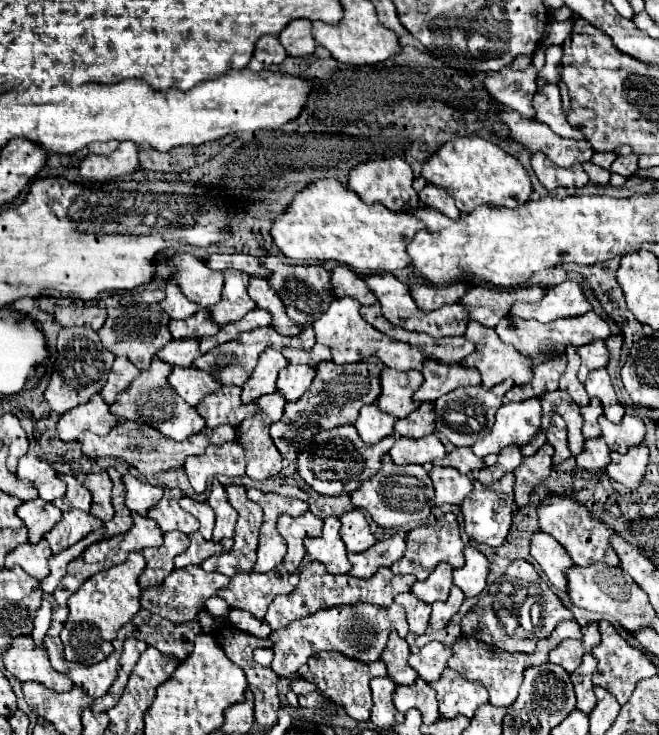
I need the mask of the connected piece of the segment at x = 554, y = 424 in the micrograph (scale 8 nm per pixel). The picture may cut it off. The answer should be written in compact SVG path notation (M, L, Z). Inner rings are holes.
M548 414L542 418L542 432L544 432L546 440L554 446L554 456L552 456L554 464L560 464L572 456L568 450L566 424L558 414Z

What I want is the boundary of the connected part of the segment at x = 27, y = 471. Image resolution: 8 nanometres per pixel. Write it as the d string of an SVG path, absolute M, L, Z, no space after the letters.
M30 454L20 458L16 476L30 480L38 488L40 498L46 502L54 502L56 498L60 498L66 492L66 484L56 476L54 468L48 462L38 460Z

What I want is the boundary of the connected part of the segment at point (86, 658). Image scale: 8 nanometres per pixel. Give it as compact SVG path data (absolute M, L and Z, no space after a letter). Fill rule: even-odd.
M132 552L122 564L116 564L104 572L90 576L78 594L68 600L70 616L60 632L64 644L64 656L70 662L78 664L98 664L114 650L112 640L122 624L130 622L132 616L140 610L140 586L138 576L142 574L146 560L140 552Z

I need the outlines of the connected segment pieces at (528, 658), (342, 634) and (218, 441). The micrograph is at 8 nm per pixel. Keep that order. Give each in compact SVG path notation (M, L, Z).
M568 620L568 622L562 622L560 626L556 626L556 630L538 642L536 650L532 654L510 654L510 652L504 652L500 648L492 648L476 638L460 638L452 648L454 648L454 656L450 658L448 666L452 670L456 670L458 674L462 674L468 682L482 682L484 688L488 690L490 694L490 704L492 706L510 706L516 696L518 696L518 688L522 684L522 678L524 678L524 670L534 666L534 664L544 664L548 662L548 652L558 646L558 642L566 640L566 638L582 638L582 632L580 632L580 626L576 620Z
M350 604L350 606L334 606L328 610L320 610L308 618L300 618L290 622L286 630L274 630L270 634L270 640L274 642L274 660L272 668L276 670L278 676L292 678L292 674L316 652L322 650L334 650L340 652L348 658L354 658L358 662L370 664L380 658L388 634L392 630L398 630L402 638L408 634L408 622L406 622L406 612L398 604L390 604L388 608L382 606L372 606L372 604Z
M120 422L116 428L110 430L108 436L96 436L92 432L86 432L82 436L82 452L90 458L98 458L98 456L122 458L128 464L132 464L134 468L138 468L140 474L152 476L152 474L158 474L162 470L180 468L188 456L202 454L204 448L210 444L222 446L222 442L232 442L236 438L238 438L236 426L220 426L216 430L202 430L200 434L194 434L194 436L186 438L184 442L174 442L172 438L166 438L164 434L160 434L158 430L154 430L150 426L138 426L136 422Z

